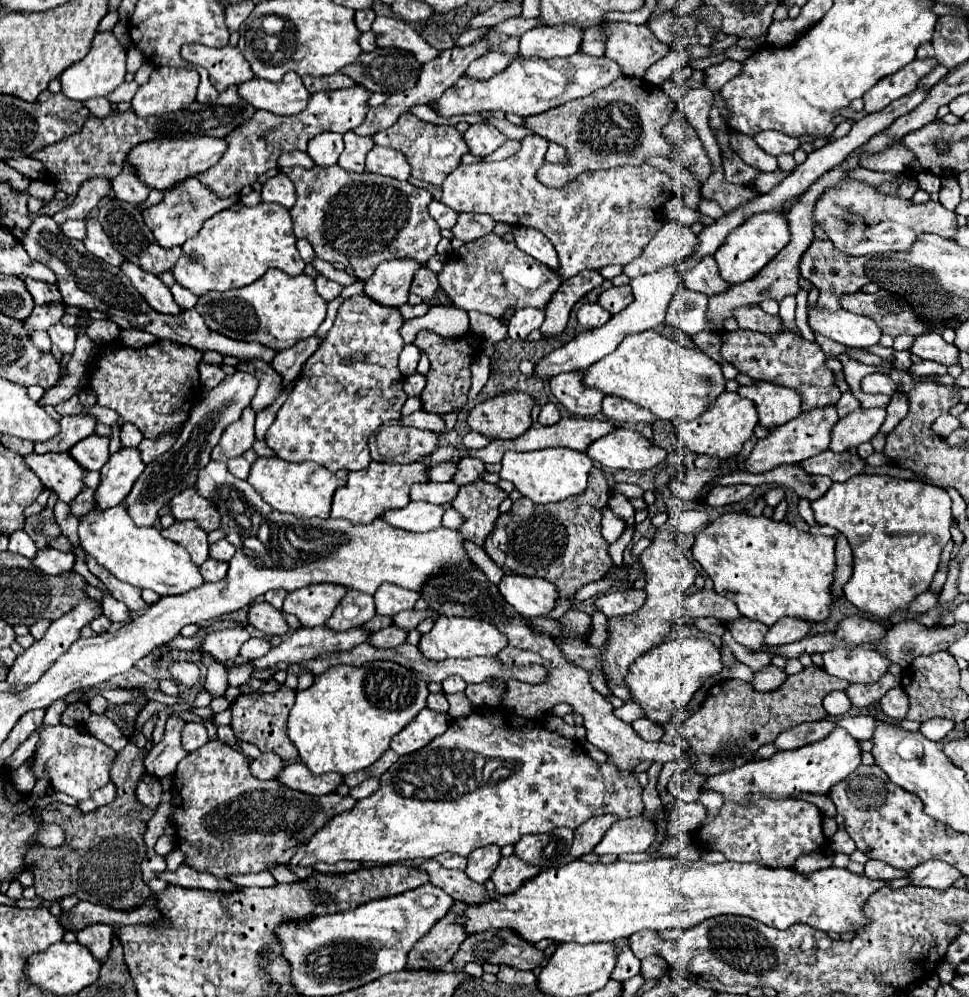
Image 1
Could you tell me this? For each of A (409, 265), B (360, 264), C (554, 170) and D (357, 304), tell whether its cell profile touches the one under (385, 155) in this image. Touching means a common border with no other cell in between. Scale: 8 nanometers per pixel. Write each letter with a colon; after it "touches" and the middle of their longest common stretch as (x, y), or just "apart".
A: apart
B: touches (386, 175)
C: apart
D: apart

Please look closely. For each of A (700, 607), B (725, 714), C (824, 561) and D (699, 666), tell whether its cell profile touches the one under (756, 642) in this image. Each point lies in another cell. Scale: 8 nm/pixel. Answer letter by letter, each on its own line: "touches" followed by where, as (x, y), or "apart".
A: touches (735, 621)
B: apart
C: touches (756, 620)
D: apart

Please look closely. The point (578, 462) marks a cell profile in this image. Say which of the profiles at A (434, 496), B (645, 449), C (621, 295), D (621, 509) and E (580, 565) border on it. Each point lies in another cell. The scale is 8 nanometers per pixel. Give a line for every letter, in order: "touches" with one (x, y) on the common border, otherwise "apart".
A: apart
B: touches (589, 456)
C: apart
D: apart
E: touches (564, 498)

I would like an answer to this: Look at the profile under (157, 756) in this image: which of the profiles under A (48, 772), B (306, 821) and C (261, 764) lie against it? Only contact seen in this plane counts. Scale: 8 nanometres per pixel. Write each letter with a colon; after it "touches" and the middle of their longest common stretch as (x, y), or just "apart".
A: apart
B: touches (179, 762)
C: apart

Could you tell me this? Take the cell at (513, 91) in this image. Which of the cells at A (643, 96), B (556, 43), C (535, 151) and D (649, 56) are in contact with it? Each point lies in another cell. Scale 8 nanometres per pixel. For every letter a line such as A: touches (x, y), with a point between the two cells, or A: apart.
A: touches (575, 99)
B: touches (548, 58)
C: apart
D: touches (617, 62)

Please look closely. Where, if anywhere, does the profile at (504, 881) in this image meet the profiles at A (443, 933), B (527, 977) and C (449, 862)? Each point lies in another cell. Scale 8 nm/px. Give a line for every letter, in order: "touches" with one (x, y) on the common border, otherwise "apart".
A: apart
B: apart
C: apart

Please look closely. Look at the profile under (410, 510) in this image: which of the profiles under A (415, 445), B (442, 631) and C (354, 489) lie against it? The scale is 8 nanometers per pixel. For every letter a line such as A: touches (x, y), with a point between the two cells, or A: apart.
A: apart
B: apart
C: touches (395, 508)

